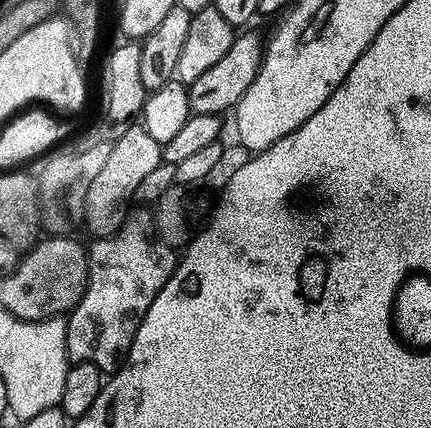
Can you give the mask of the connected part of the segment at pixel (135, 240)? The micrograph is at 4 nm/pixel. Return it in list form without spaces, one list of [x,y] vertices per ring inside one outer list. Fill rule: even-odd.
[[[137,225],[134,229],[130,227],[122,228],[120,231],[113,231],[110,237],[105,237],[102,241],[97,241],[91,245],[89,252],[89,282],[85,288],[84,299],[75,306],[72,313],[68,314],[65,321],[65,330],[67,331],[67,351],[69,352],[70,362],[73,363],[95,363],[95,367],[99,367],[102,375],[112,375],[121,368],[121,364],[125,361],[125,356],[129,353],[131,343],[135,339],[135,335],[139,331],[139,323],[143,319],[143,315],[147,311],[147,307],[151,307],[151,303],[155,303],[155,295],[159,295],[159,291],[163,291],[163,287],[167,283],[167,279],[171,279],[171,275],[177,270],[179,253],[173,250],[173,245],[169,242],[169,237],[157,225]]]

